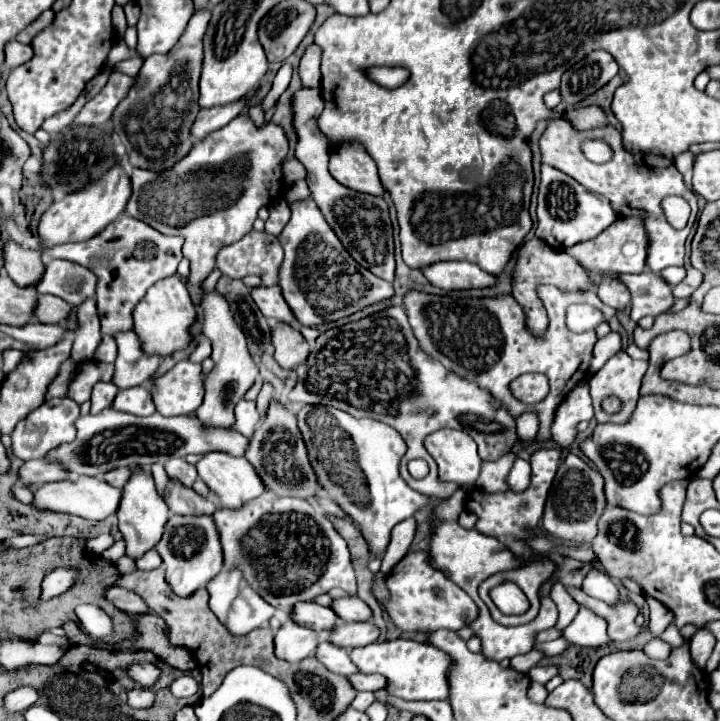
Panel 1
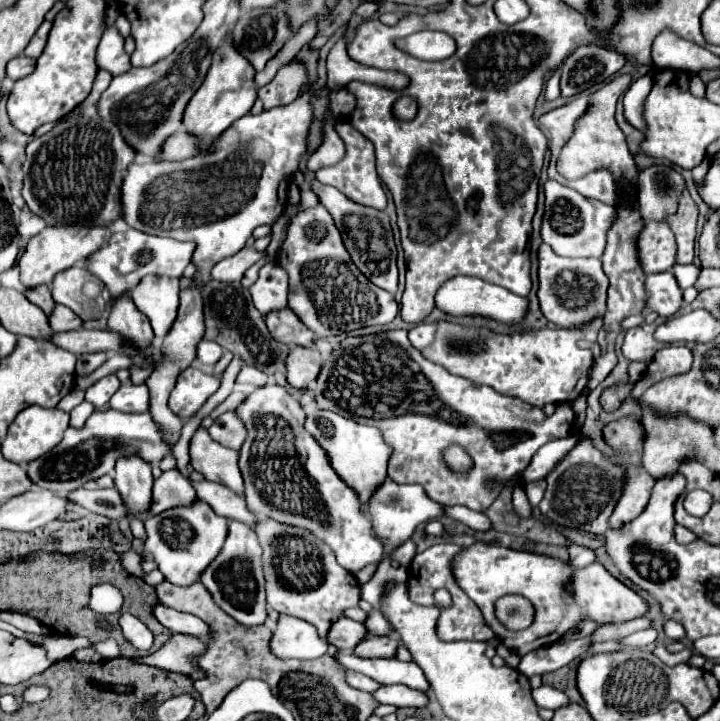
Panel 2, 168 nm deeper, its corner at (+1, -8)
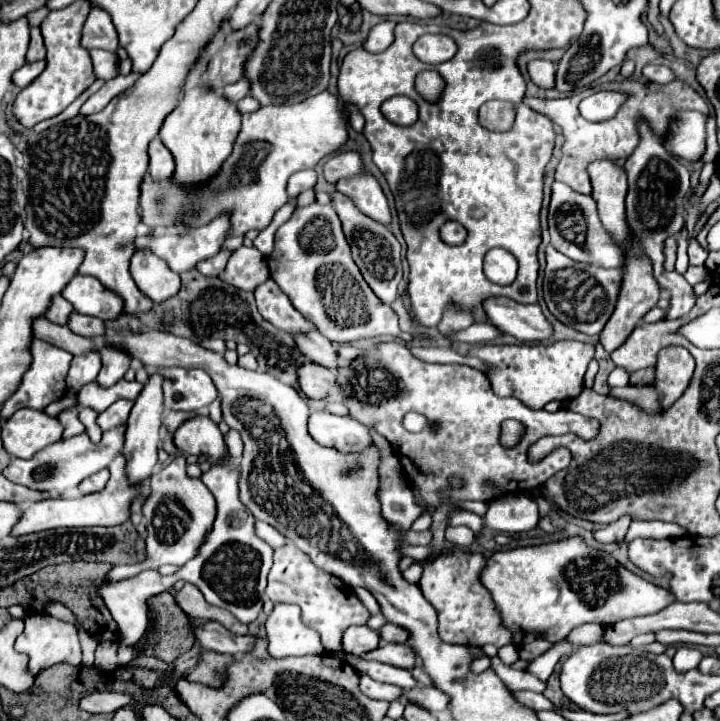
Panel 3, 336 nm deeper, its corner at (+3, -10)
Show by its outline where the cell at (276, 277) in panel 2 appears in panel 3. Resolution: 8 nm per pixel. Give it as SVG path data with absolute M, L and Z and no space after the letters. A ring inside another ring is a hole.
M271 278L255 290L255 300L257 300L257 308L259 308L261 316L265 320L273 322L273 326L277 326L279 330L285 330L293 336L317 330L317 326L313 322L303 318L301 312L297 312L293 308L289 298L285 298L285 294L281 294L281 288Z

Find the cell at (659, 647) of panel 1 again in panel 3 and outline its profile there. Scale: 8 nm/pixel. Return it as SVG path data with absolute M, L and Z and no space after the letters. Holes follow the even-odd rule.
M679 646L675 656L673 656L673 664L677 672L689 672L693 668L697 668L697 664L701 662L703 654L697 648L689 648L689 646Z

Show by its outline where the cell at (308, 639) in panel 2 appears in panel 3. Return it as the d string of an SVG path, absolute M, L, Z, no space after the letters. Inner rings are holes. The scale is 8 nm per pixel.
M275 604L267 616L267 640L269 654L275 658L323 654L319 634L301 622L301 614L295 604Z

